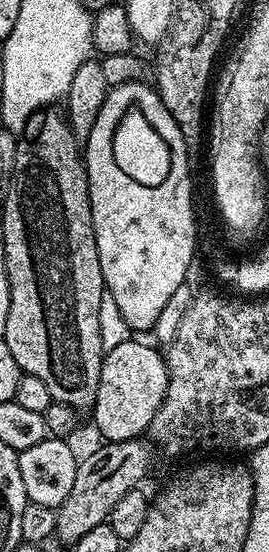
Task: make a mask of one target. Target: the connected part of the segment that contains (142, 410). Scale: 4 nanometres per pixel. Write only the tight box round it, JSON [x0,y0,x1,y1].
[93,341,167,443]

